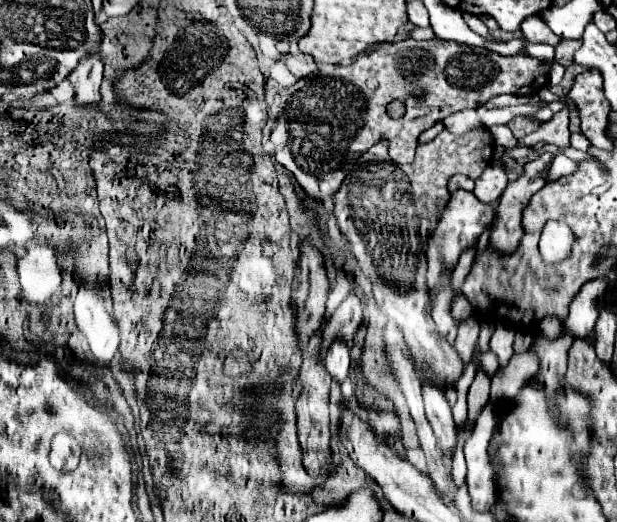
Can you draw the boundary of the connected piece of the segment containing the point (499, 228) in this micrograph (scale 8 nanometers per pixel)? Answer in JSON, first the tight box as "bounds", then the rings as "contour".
{"bounds":[491,152,552,252],"contour":[[[546,152],[524,166],[523,176],[519,176],[515,182],[509,182],[497,204],[497,218],[491,232],[493,248],[501,252],[513,252],[519,246],[523,236],[521,210],[527,206],[529,198],[547,184],[548,174],[544,170],[552,161],[552,155]]]}

